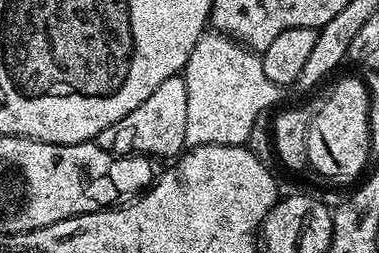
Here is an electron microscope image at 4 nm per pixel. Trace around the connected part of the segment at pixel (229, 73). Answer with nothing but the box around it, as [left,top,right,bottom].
[181,31,281,145]

